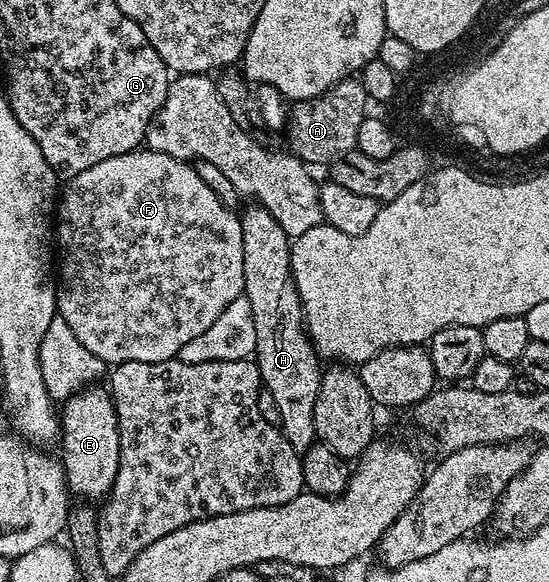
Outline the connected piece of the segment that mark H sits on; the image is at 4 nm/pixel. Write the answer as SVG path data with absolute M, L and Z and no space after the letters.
M250 205L240 218L244 237L244 294L252 305L252 321L256 325L254 355L258 372L263 388L276 401L282 436L294 451L301 453L316 442L313 417L324 371L318 368L320 356L306 333L302 302L290 272L292 239L280 229L276 217L261 205Z

